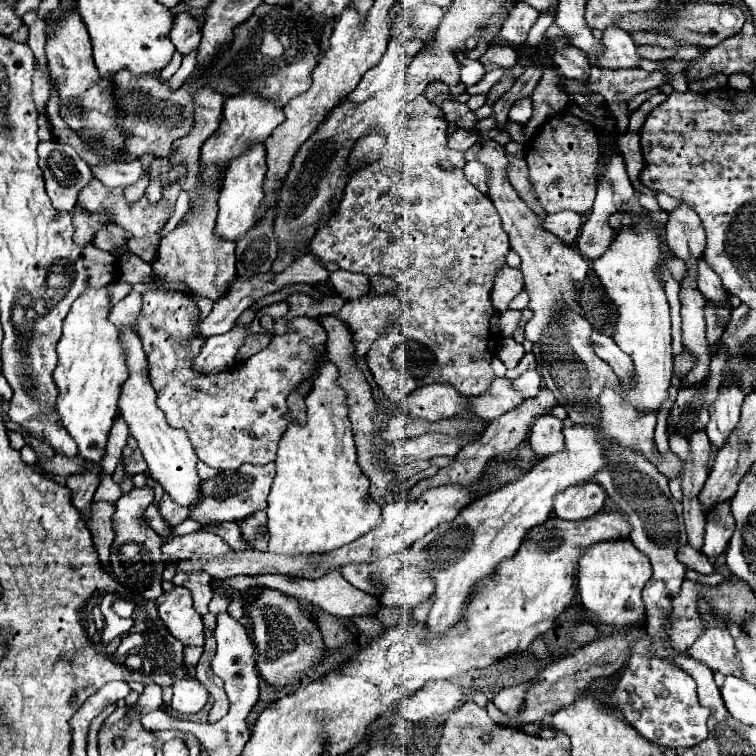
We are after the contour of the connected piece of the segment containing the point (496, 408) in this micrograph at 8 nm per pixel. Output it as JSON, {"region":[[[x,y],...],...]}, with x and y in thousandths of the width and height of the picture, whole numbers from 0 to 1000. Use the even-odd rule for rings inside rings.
{"region":[[[653,499],[653,507],[648,507],[648,517],[643,517],[643,522],[630,522],[630,525],[616,522],[616,530],[622,533],[622,544],[627,549],[651,557],[672,546],[675,541],[685,538],[693,528],[685,517],[675,512],[675,501]]]}

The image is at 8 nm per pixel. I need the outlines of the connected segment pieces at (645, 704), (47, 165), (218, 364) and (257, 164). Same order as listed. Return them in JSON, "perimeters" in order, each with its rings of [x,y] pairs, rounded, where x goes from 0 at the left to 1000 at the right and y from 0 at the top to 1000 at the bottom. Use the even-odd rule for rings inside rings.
{"perimeters":[[[[836,869],[802,935],[807,940],[815,940],[817,935],[825,951],[841,967],[847,967],[857,980],[876,988],[918,988],[937,972],[934,951],[939,940],[923,930],[918,898],[902,885],[884,880],[884,872]]],[[[61,187],[50,192],[50,218],[58,229],[61,255],[77,279],[95,279],[108,247],[122,237],[119,221],[93,192]]],[[[307,433],[296,443],[275,446],[265,470],[257,475],[257,488],[265,493],[291,493],[310,483],[310,470],[331,443],[328,433]]],[[[333,192],[325,197],[323,205],[315,205],[310,210],[304,210],[299,229],[296,229],[296,239],[291,247],[291,263],[288,263],[288,295],[286,295],[286,308],[296,316],[312,319],[315,313],[320,313],[323,308],[331,306],[331,300],[339,298],[339,279],[344,266],[349,263],[349,231],[352,231],[352,197],[349,192]]]]}

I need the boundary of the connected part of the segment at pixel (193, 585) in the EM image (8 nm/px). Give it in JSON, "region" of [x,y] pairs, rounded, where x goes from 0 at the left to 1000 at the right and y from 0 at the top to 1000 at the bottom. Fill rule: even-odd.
{"region":[[[241,755],[233,758],[230,763],[230,774],[238,774],[238,776],[246,776],[251,779],[254,790],[259,792],[259,811],[265,813],[272,813],[275,811],[275,798],[278,798],[278,790],[280,790],[280,782],[278,782],[278,761],[265,755],[265,758],[241,758]]]}

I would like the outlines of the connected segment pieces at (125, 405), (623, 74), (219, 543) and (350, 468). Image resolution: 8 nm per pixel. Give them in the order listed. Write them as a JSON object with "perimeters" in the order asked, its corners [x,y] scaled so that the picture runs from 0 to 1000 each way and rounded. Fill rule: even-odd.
{"perimeters":[[[[159,433],[159,438],[161,438],[164,459],[167,459],[167,483],[172,488],[172,499],[161,509],[161,520],[159,520],[159,530],[156,530],[161,554],[167,557],[172,575],[183,583],[183,594],[188,597],[188,604],[196,612],[196,628],[206,639],[214,642],[214,647],[225,655],[225,660],[230,665],[235,665],[241,671],[257,671],[267,660],[265,631],[259,623],[262,604],[257,602],[257,594],[251,589],[246,570],[228,565],[220,557],[214,541],[209,541],[209,536],[206,536],[206,517],[196,499],[198,483],[193,480],[193,467],[188,462],[183,443],[172,433]]],[[[786,87],[780,91],[778,110],[762,110],[762,107],[749,104],[749,107],[746,107],[746,118],[749,118],[754,126],[762,126],[762,123],[767,123],[767,126],[794,123],[794,126],[802,131],[804,144],[812,149],[815,160],[823,163],[823,165],[815,165],[817,173],[825,176],[828,168],[831,168],[831,155],[833,155],[833,149],[831,149],[831,134],[833,134],[839,126],[844,126],[845,123],[849,123],[849,120],[868,118],[868,115],[876,112],[876,110],[881,110],[881,99],[876,99],[873,94],[862,94],[862,97],[857,97],[857,94],[849,94],[849,91],[845,90],[808,93],[799,90],[795,91]],[[765,112],[770,112],[770,118],[767,118]]],[[[262,702],[254,708],[241,708],[241,710],[230,710],[222,713],[214,724],[214,731],[230,742],[230,739],[257,739],[262,734],[280,734],[280,737],[291,737],[304,731],[307,726],[294,716],[291,708],[280,705],[280,702]]],[[[442,480],[423,485],[413,517],[405,525],[405,562],[384,562],[370,581],[365,604],[365,631],[354,655],[354,731],[373,734],[429,734],[468,713],[484,708],[505,689],[503,671],[489,663],[489,636],[471,612],[471,589],[466,560],[460,554],[458,520],[447,512],[447,488]]]]}

